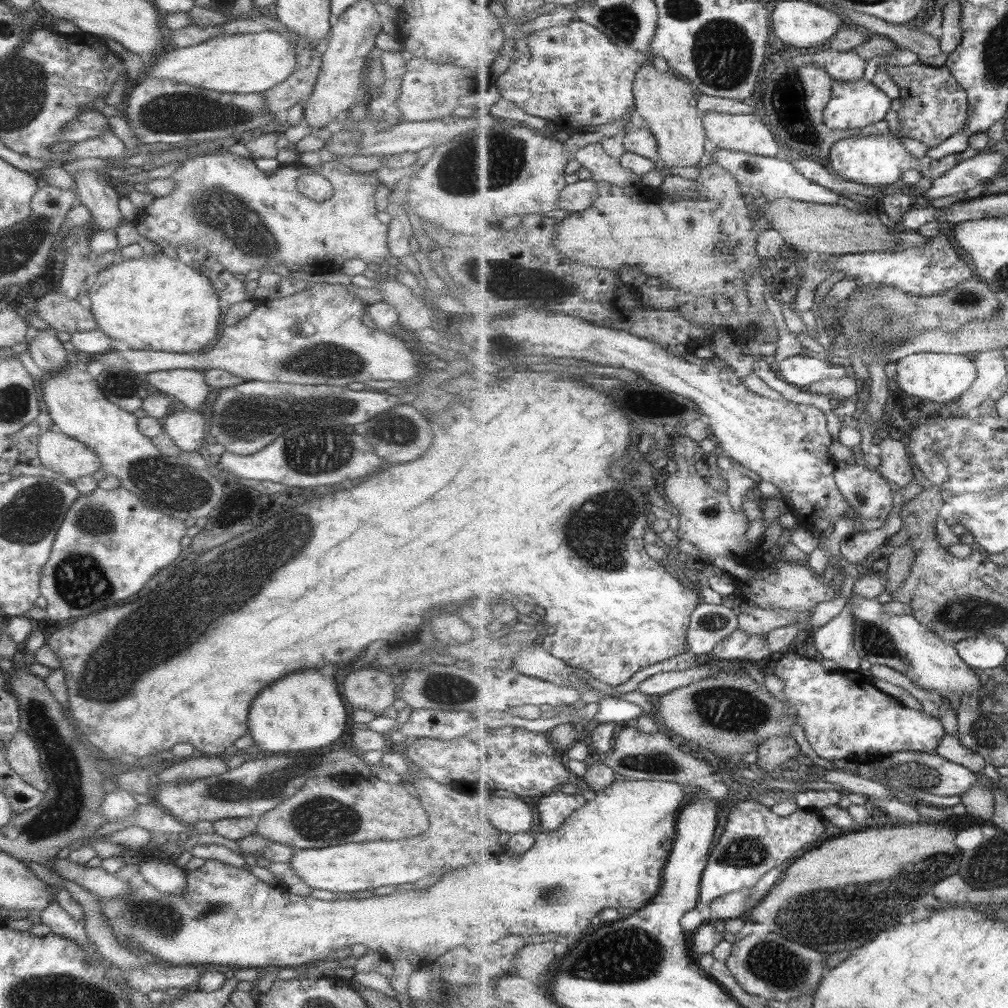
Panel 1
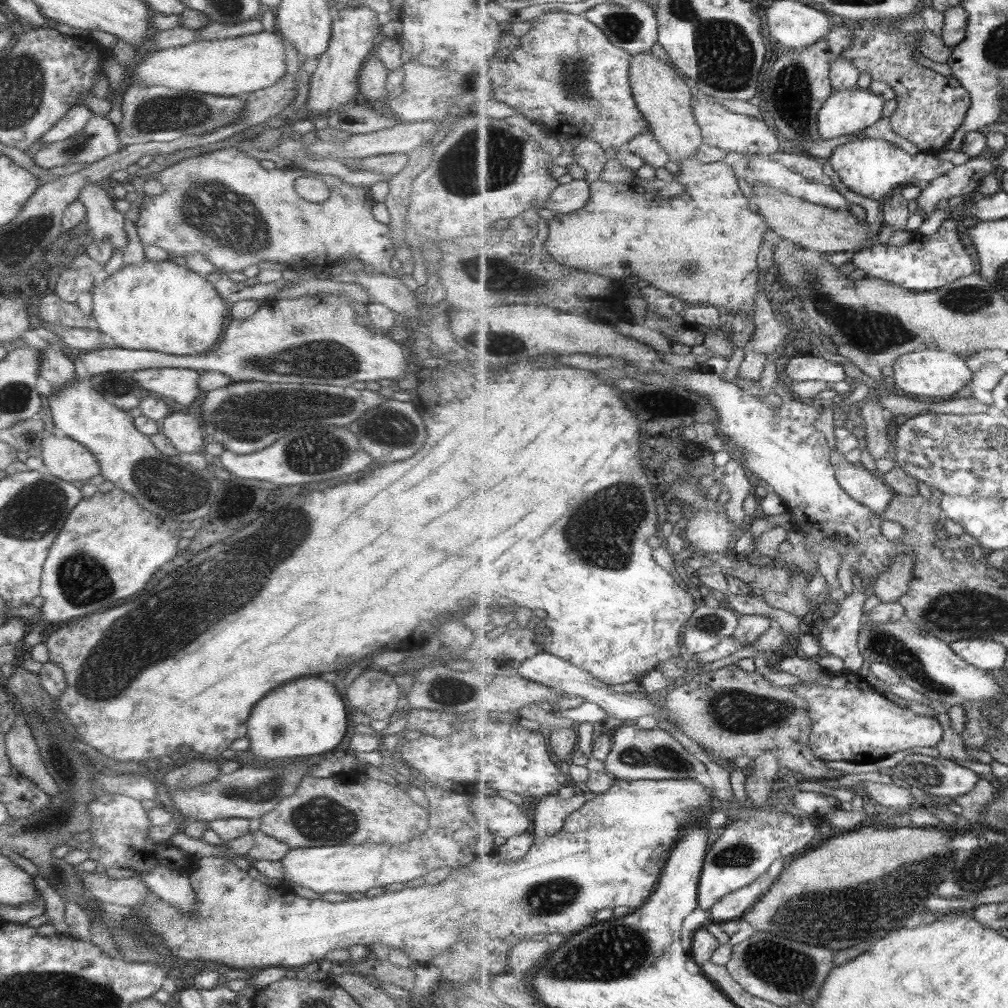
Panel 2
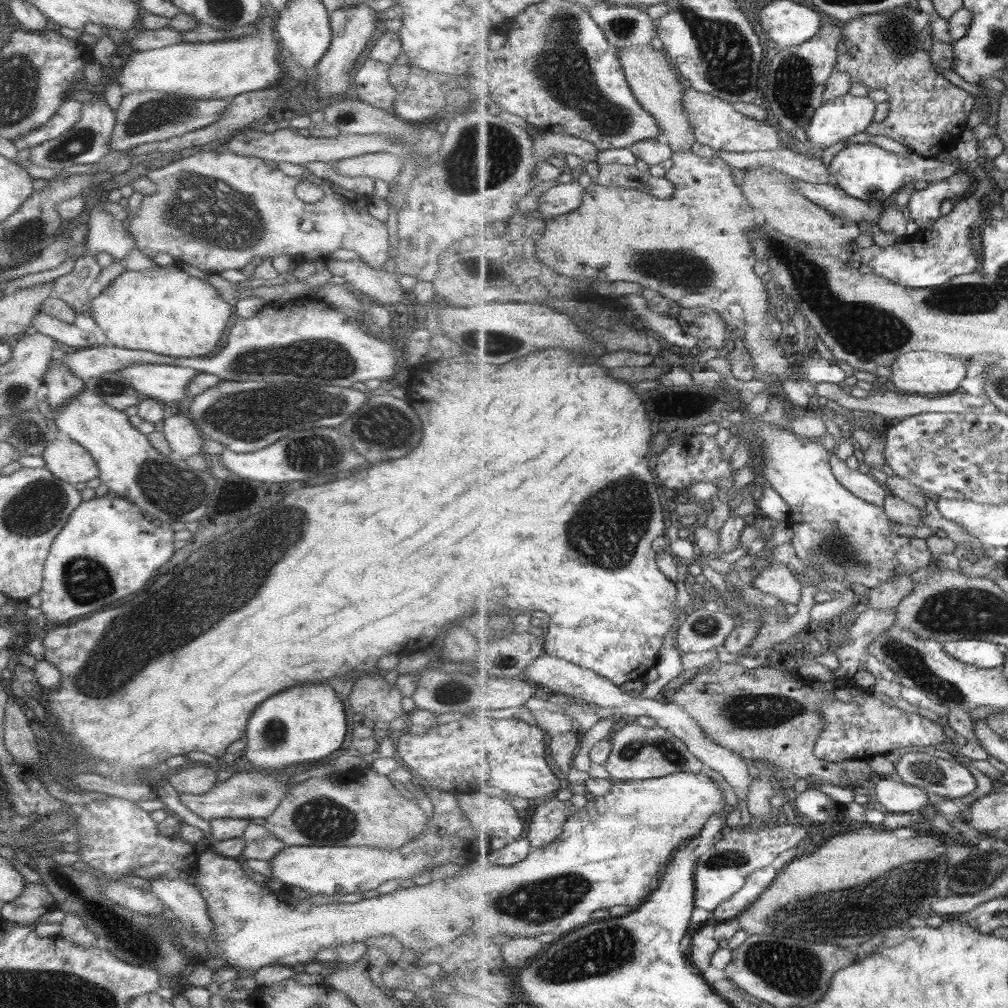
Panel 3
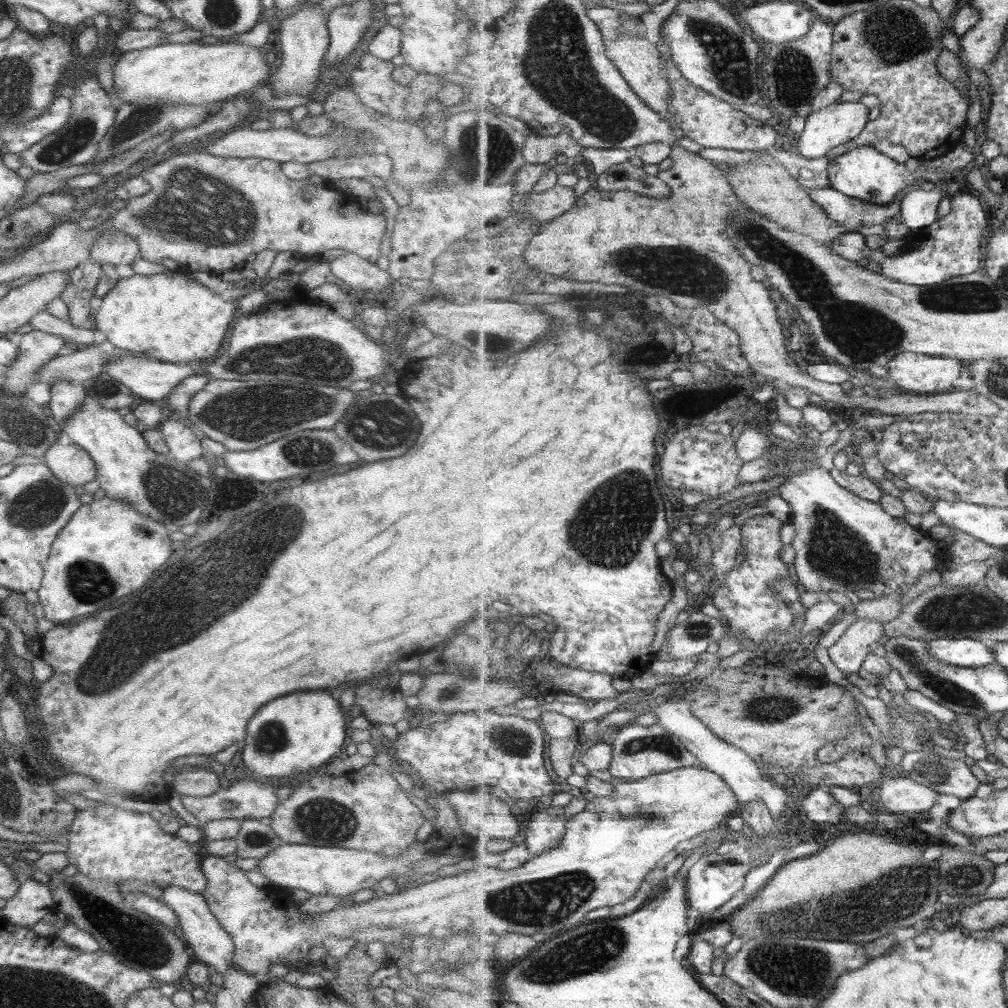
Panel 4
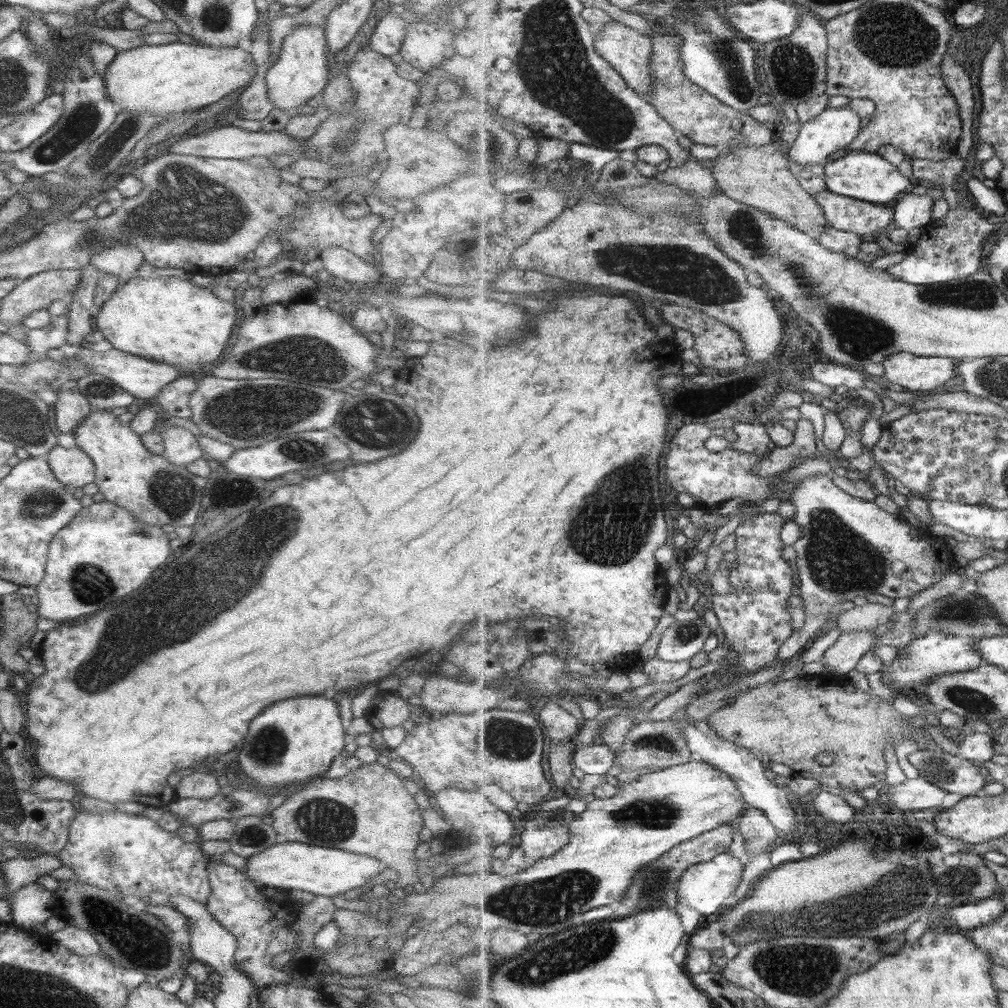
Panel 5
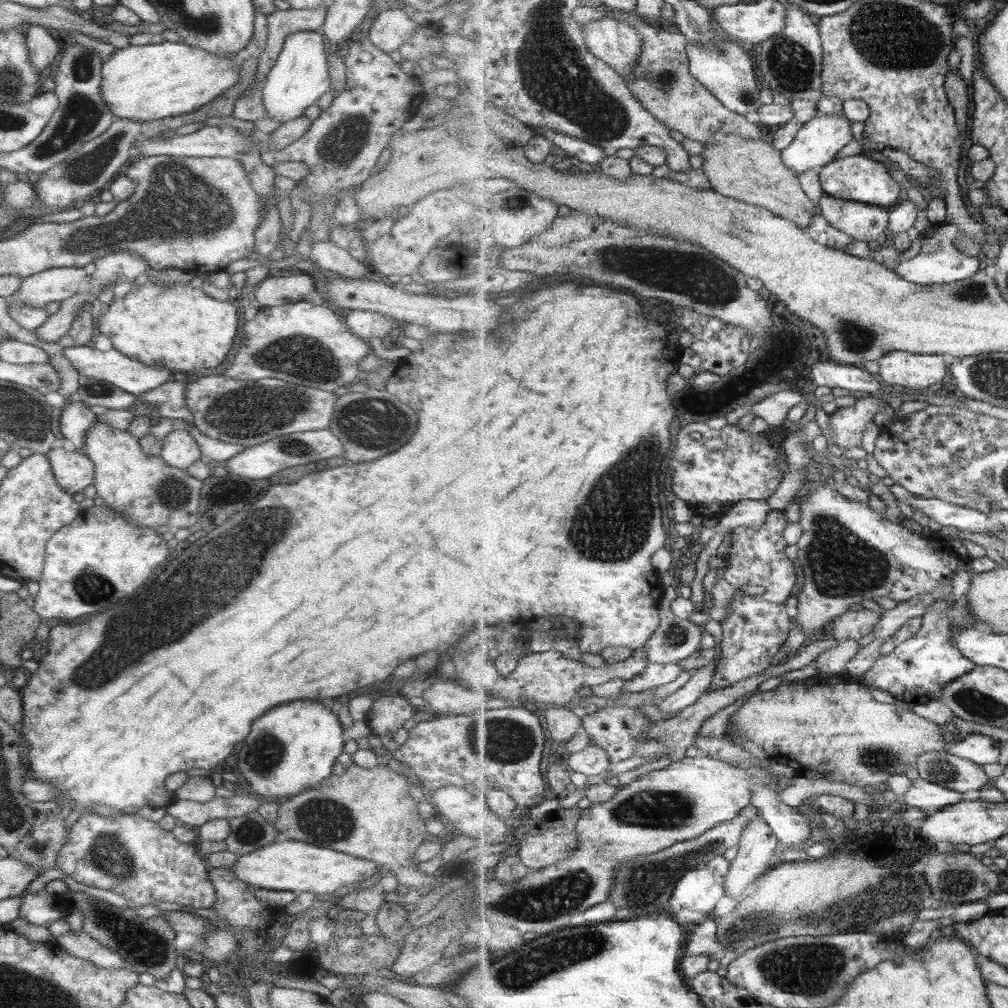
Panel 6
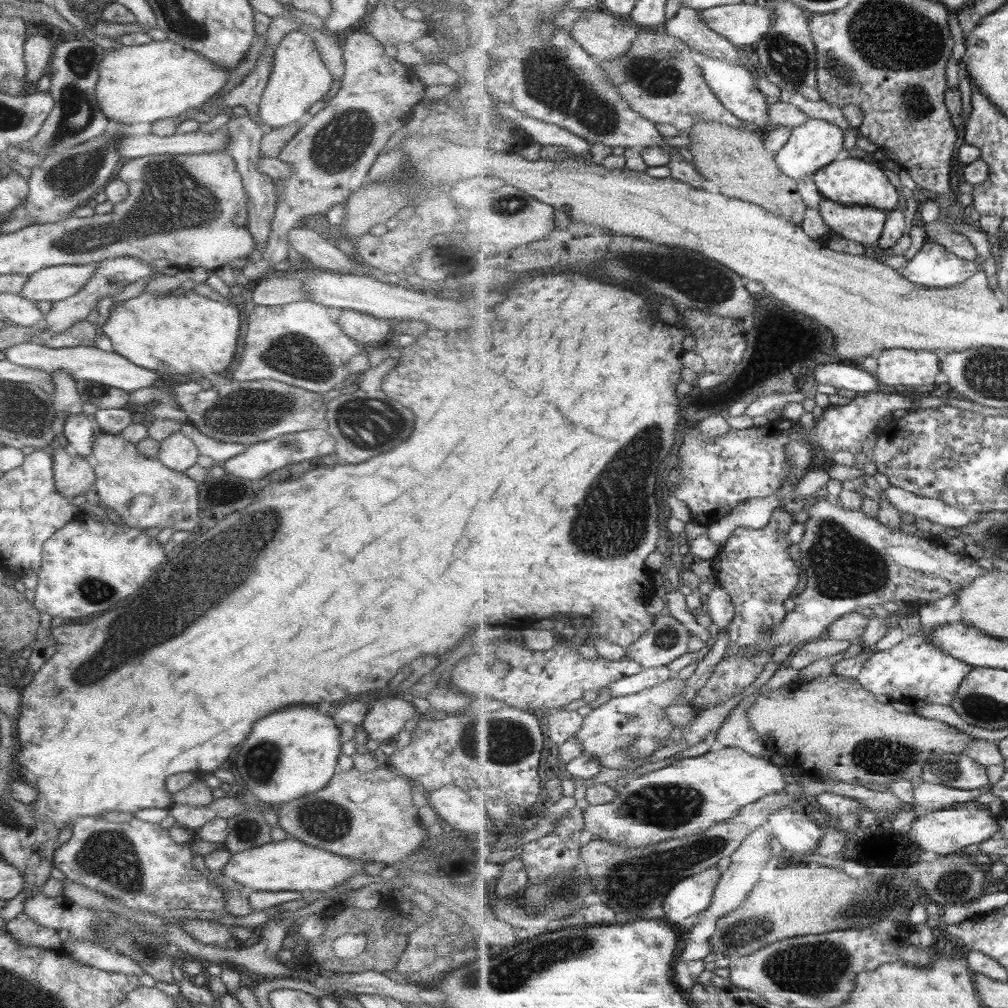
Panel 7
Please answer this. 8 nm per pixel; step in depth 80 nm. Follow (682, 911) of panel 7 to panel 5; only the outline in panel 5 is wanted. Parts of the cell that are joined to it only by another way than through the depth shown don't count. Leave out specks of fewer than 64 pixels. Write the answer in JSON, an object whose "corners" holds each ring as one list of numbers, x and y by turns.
{"corners":[[724,853,709,862,700,862,688,868,677,887,677,896,681,904,687,904,701,914,722,914,724,904,731,900,739,882,744,864,741,859,733,858,731,854]]}

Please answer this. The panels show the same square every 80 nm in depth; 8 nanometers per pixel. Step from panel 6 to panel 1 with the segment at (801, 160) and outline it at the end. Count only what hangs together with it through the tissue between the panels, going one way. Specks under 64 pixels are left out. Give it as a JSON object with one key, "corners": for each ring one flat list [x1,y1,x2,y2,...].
{"corners":[[864,79,855,82,834,80,832,98,824,112,825,124,835,130,865,128,885,120,891,98]]}

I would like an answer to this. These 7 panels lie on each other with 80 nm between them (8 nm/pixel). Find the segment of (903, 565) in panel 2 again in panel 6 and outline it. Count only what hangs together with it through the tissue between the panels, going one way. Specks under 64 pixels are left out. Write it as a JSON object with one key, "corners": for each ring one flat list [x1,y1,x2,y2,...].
{"corners":[[862,608,859,611,849,611,832,621,832,635,839,640,861,640,882,619,883,613,875,613]]}

